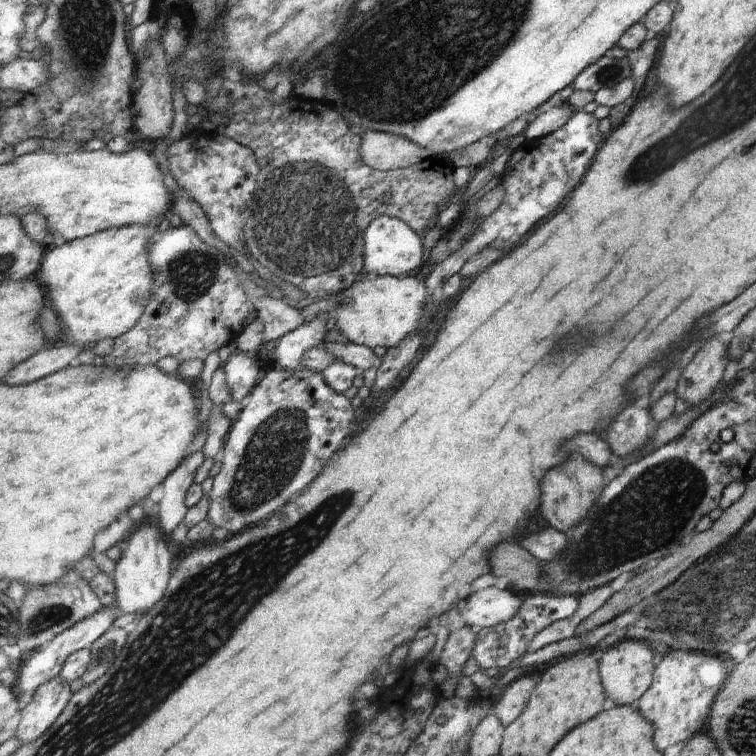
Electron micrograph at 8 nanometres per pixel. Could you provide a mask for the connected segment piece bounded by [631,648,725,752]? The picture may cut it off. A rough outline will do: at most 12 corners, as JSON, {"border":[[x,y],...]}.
{"border":[[672,648],[631,706],[657,750],[707,724],[725,664]]}

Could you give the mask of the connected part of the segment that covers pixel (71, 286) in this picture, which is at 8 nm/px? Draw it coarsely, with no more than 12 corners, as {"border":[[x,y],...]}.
{"border":[[155,225],[48,252],[36,279],[64,344],[116,340],[153,291]]}

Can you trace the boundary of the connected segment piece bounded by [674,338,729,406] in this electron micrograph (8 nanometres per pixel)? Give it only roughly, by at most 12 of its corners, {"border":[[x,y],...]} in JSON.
{"border":[[705,340],[675,395],[697,406],[722,383],[728,344]]}

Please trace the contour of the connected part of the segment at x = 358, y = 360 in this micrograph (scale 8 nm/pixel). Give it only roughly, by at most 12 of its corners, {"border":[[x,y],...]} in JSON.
{"border":[[321,342],[343,363],[363,372],[381,368],[384,356],[354,343]]}

